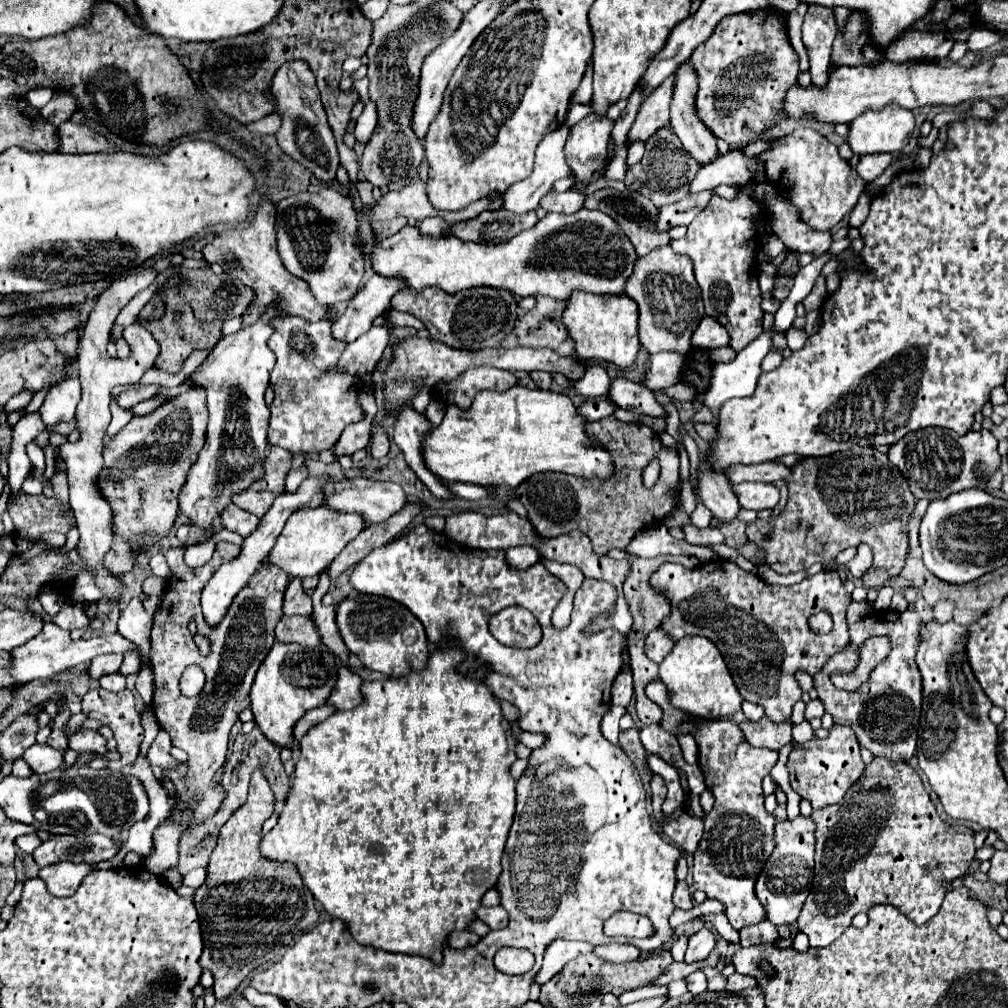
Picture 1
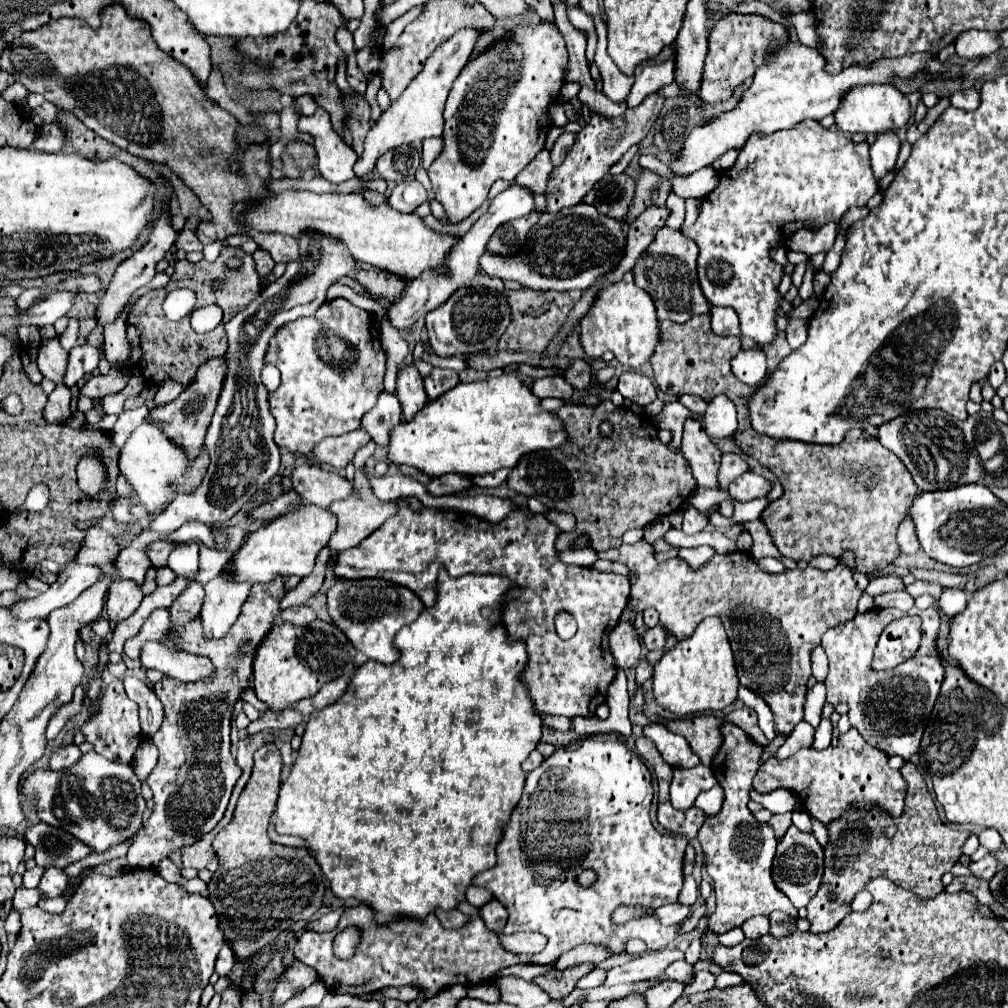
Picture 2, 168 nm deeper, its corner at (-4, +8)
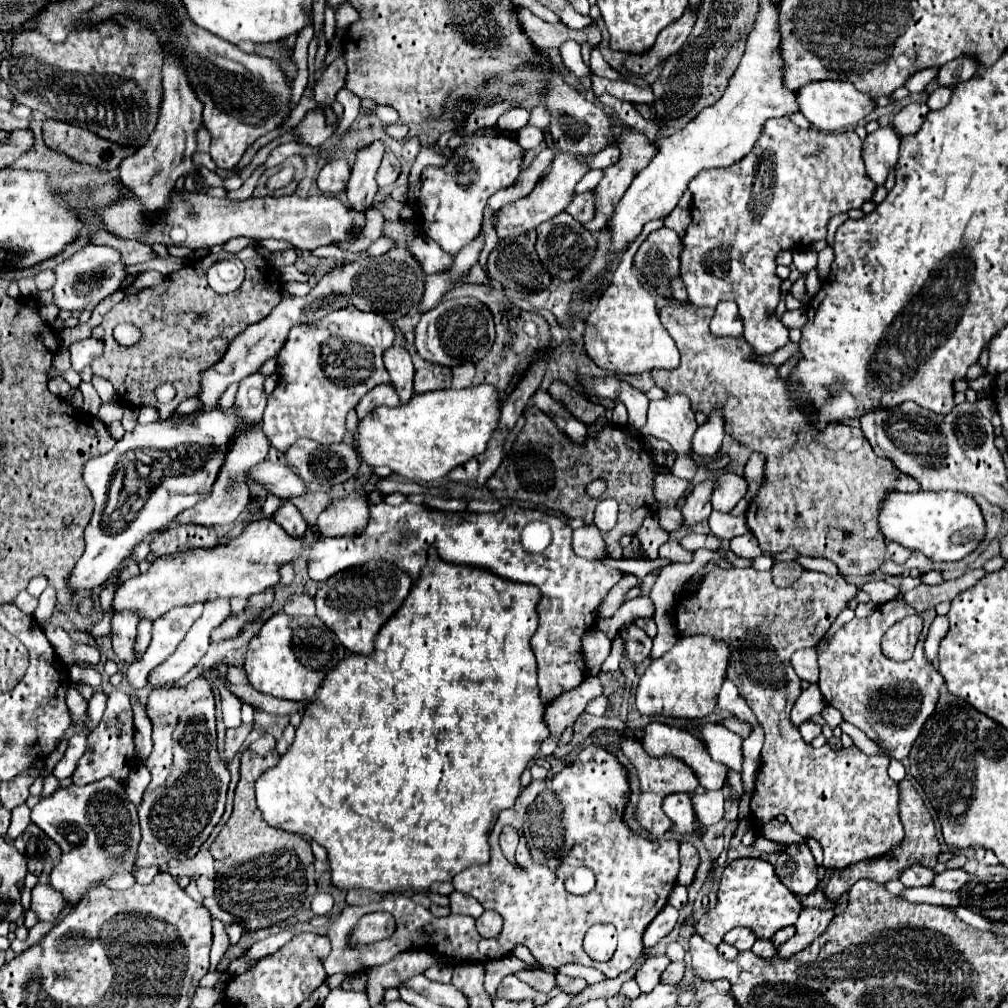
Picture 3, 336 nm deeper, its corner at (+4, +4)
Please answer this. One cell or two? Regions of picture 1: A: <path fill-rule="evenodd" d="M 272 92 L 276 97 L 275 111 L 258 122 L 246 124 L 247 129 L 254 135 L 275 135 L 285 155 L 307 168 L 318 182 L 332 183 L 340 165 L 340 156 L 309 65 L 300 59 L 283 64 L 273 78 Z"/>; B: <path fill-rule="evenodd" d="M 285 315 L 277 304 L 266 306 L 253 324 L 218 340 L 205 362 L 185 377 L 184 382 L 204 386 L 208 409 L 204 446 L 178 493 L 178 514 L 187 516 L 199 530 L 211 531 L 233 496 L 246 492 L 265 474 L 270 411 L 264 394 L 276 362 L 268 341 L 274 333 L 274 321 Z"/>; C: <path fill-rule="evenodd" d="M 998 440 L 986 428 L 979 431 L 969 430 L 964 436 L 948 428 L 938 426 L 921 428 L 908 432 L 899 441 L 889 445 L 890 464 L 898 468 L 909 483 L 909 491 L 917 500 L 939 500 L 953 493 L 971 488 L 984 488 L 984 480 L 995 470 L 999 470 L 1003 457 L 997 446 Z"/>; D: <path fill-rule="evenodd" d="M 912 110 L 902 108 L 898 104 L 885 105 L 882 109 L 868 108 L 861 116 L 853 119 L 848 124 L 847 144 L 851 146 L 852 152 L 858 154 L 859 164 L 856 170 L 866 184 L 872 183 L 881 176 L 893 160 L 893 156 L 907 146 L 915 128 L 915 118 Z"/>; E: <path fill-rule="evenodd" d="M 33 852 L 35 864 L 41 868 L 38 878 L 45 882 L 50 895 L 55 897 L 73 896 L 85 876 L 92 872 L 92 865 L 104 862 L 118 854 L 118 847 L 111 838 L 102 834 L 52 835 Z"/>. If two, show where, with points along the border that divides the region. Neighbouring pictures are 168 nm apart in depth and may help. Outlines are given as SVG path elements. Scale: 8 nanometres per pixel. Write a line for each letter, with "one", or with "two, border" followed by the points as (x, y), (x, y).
A: two, border (274, 111), (280, 115), (281, 119), (280, 126), (274, 134)
B: one
C: one
D: two, border (893, 155), (883, 151), (860, 156)
E: two, border (91, 865), (89, 863), (57, 862), (41, 868)

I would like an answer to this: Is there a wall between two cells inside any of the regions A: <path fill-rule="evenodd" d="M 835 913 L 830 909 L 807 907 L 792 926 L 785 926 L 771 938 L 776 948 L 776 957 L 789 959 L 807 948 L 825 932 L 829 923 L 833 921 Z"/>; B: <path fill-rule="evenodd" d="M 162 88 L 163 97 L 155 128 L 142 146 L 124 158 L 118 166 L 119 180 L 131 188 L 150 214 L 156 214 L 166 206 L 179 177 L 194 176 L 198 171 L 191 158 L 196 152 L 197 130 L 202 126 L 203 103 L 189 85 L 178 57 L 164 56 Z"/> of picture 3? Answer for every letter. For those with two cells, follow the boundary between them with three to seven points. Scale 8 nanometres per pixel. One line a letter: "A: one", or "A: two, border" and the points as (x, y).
A: two, border (794, 925), (794, 934), (776, 949)
B: one

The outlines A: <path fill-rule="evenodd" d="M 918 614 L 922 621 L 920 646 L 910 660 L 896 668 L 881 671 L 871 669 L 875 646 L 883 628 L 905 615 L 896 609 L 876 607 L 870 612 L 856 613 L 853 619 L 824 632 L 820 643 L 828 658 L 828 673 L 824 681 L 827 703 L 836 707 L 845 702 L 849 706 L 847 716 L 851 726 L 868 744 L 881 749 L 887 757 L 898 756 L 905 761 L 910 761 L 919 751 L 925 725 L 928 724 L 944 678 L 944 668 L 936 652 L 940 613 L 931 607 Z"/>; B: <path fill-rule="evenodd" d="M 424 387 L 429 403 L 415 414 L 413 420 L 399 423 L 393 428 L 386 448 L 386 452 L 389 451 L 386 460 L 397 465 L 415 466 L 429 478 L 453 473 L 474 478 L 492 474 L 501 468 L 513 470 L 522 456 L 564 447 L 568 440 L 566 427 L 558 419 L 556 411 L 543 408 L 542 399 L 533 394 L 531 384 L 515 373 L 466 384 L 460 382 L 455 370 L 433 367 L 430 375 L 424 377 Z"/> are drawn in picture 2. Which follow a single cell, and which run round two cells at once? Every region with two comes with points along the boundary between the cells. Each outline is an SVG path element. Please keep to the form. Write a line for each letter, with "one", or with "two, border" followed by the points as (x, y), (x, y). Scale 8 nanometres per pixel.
A: one
B: two, border (460, 383), (457, 383), (435, 399), (430, 399)

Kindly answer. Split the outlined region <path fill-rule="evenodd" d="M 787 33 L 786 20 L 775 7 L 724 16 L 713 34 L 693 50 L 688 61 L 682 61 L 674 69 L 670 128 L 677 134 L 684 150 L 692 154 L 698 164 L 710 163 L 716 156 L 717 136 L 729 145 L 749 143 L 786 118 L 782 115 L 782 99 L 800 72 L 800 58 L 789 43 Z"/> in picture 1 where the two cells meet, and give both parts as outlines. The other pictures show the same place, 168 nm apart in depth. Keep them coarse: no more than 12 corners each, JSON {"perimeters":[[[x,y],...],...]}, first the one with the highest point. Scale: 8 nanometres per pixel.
{"perimeters":[[[769,7],[724,16],[688,62],[714,137],[786,118],[800,58]],[[688,61],[674,69],[670,128],[698,164],[718,153],[696,107],[698,79]]]}

